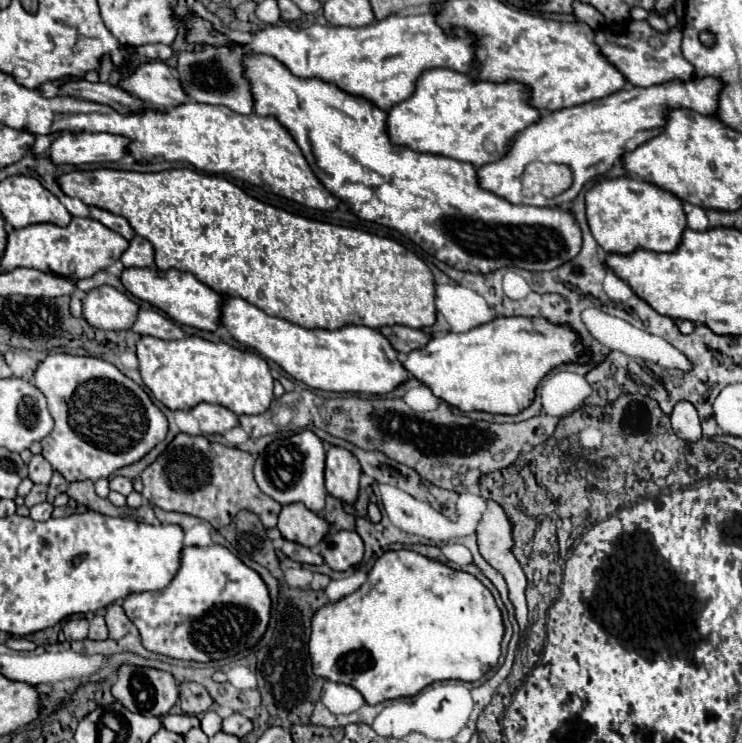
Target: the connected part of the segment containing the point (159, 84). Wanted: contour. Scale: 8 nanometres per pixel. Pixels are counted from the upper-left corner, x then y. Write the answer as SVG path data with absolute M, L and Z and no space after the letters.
M147 62L137 66L119 86L155 108L171 110L189 100L179 78L165 62Z

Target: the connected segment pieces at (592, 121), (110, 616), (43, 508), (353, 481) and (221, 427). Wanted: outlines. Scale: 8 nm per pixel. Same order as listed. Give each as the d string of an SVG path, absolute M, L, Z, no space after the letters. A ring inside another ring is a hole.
M703 76L693 78L689 82L683 80L671 80L665 84L655 84L649 88L629 88L619 90L607 98L593 100L581 106L563 108L555 112L545 112L537 124L531 124L523 132L517 134L511 150L507 156L503 156L497 162L485 164L477 170L479 184L513 202L513 204L531 204L531 206L569 206L577 194L583 190L583 186L611 170L611 166L621 160L623 154L633 152L641 144L649 142L657 134L665 130L667 116L675 108L689 108L703 116L717 114L719 108L719 94L723 90L725 82L717 76ZM541 160L541 162L557 162L567 164L573 172L573 184L563 194L547 200L543 196L525 198L521 192L521 176L529 162Z
M119 602L109 604L103 614L105 614L107 628L109 628L109 638L119 640L119 638L123 638L123 636L129 632L131 620L125 616L125 612L123 612L123 608L121 608Z
M41 502L41 504L37 504L37 506L31 508L31 518L43 522L43 520L49 520L51 518L51 512L53 512L53 504Z
M331 446L327 450L325 488L331 496L343 502L355 502L359 490L359 476L361 466L357 464L357 458L349 450L339 446Z
M197 404L191 414L199 420L201 434L225 434L239 424L239 416L235 412L217 404Z

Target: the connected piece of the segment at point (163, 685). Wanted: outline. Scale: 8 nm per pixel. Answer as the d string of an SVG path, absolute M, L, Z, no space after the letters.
M123 664L117 670L117 682L111 688L113 696L131 712L139 712L143 716L165 716L171 706L179 698L179 690L175 686L175 678L169 672L155 670L155 668L141 668L133 664Z

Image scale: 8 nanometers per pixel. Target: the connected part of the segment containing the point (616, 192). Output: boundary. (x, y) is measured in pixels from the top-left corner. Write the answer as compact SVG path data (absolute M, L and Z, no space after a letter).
M615 178L593 186L587 196L587 220L593 238L609 254L633 254L635 250L675 252L687 228L681 200L671 192L637 182L635 178Z

